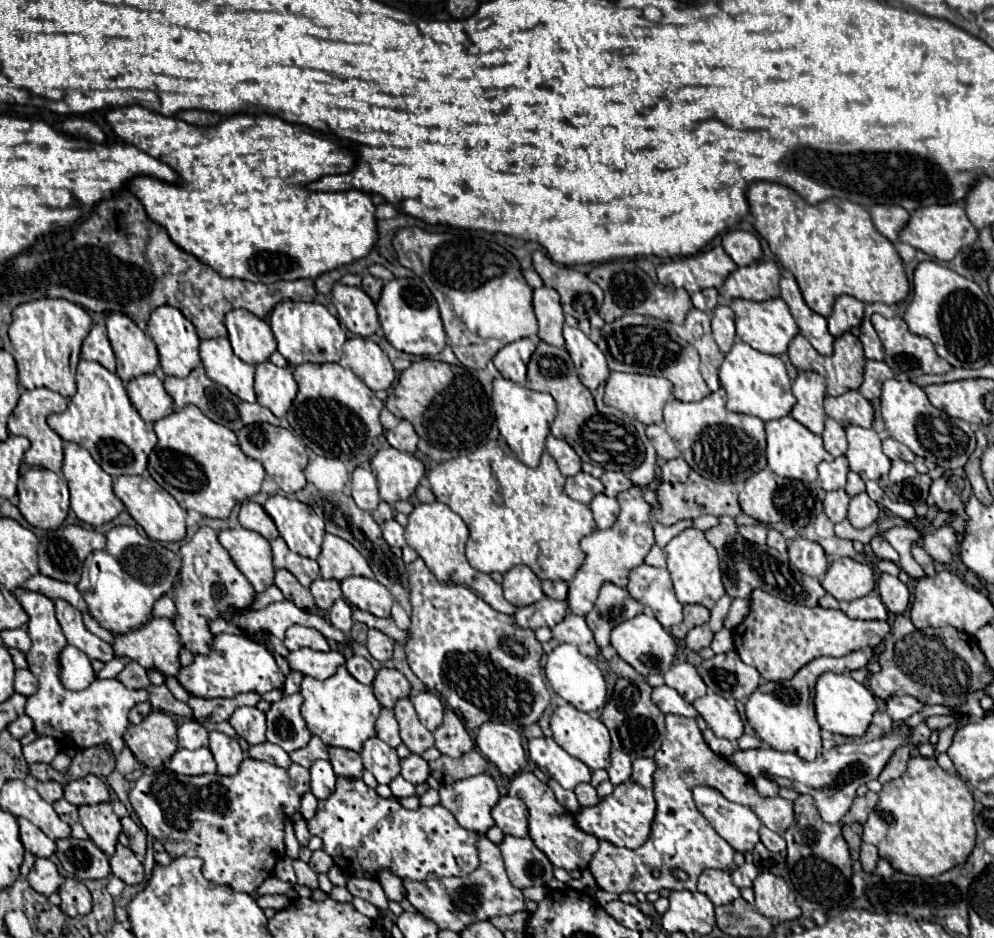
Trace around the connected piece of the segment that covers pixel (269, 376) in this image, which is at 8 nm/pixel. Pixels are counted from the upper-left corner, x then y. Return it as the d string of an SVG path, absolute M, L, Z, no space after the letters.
M267 360L257 364L255 394L261 406L269 408L277 418L283 418L297 396L297 382L289 368L279 368Z

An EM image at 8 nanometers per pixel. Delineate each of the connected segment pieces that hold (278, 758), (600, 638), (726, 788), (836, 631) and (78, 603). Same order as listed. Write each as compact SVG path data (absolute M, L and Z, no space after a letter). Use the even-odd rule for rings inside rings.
M263 742L263 744L257 744L257 746L249 746L247 754L249 754L249 758L265 760L265 762L277 764L281 768L289 768L289 764L291 764L289 754L283 748L277 748L277 744L269 744L269 742Z
M607 582L601 586L595 606L585 618L595 634L597 646L605 648L609 644L609 634L617 624L631 620L643 612L645 612L645 604L637 602L625 588Z
M673 716L665 718L667 734L661 748L655 754L657 760L657 776L655 776L655 800L657 812L651 828L649 840L635 848L623 848L609 840L599 840L599 850L593 854L589 862L589 870L597 882L597 886L605 892L659 892L661 888L669 890L695 890L697 878L705 868L719 868L727 870L733 862L731 846L713 830L713 826L699 814L693 802L693 788L695 786L709 786L717 788L727 800L741 802L751 806L761 822L769 829L783 834L793 824L793 802L783 800L780 796L761 798L745 774L737 772L725 758L719 758L711 748L705 744L701 730L697 728L695 720ZM659 868L661 878L653 878L651 870ZM673 870L683 870L689 874L689 882L681 882L673 876Z
M755 588L749 600L749 614L733 630L735 650L741 660L755 666L765 680L789 680L793 674L819 656L847 656L865 648L879 648L891 632L889 622L853 620L841 610L825 610L821 606L807 608L791 604L761 588Z
M35 574L35 576L31 576L29 580L25 580L25 582L21 584L21 590L41 592L41 594L49 596L51 600L63 598L63 600L67 600L69 604L73 604L75 608L79 608L81 612L89 612L87 602L83 600L81 592L77 590L77 586L75 586L75 584L61 582L61 580L55 580L55 578L45 576L45 574Z

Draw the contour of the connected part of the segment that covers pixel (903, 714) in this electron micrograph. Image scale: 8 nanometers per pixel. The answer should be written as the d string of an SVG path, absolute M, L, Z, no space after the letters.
M893 696L887 700L887 712L893 720L905 720L915 712L921 712L925 704L915 696Z

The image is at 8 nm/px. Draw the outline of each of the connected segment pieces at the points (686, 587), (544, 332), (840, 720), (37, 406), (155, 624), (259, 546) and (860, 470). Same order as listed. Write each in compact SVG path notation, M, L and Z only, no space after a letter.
M687 528L679 532L665 548L667 556L667 570L673 580L673 588L677 594L677 600L681 604L701 604L707 608L713 608L715 602L725 594L723 582L721 582L721 568L719 568L719 554L709 544L705 534L697 528Z
M539 288L533 292L533 312L539 322L539 340L561 348L565 344L561 336L563 328L563 310L559 304L559 294L553 288Z
M827 672L815 684L815 712L817 712L817 722L823 730L829 730L833 734L851 736L851 738L863 736L871 724L875 710L877 710L877 700L873 692L865 688L863 684L855 682L847 674Z
M33 388L33 390L25 390L21 394L17 408L9 416L9 432L15 436L25 436L31 440L31 448L25 452L25 462L29 466L39 466L39 468L47 468L53 472L61 472L63 440L57 432L53 432L49 428L47 416L57 414L57 412L65 412L65 408L67 408L67 398L63 398L61 394L57 394L49 388Z
M155 618L141 630L117 632L113 638L117 656L127 654L143 668L157 668L167 676L173 676L173 672L177 672L181 644L171 620Z
M245 528L219 532L219 542L227 548L237 568L247 576L255 592L263 592L273 584L275 566L269 540Z
M847 426L847 440L849 468L863 478L867 492L867 482L887 478L891 460L881 452L881 438L873 428Z

